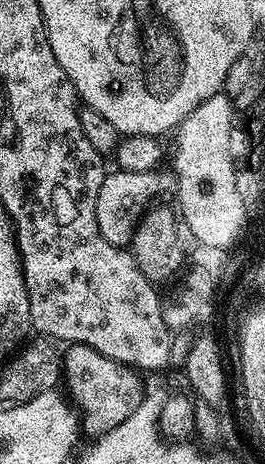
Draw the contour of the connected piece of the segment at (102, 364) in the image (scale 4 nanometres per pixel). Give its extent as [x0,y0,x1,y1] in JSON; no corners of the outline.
[62,344,146,436]

